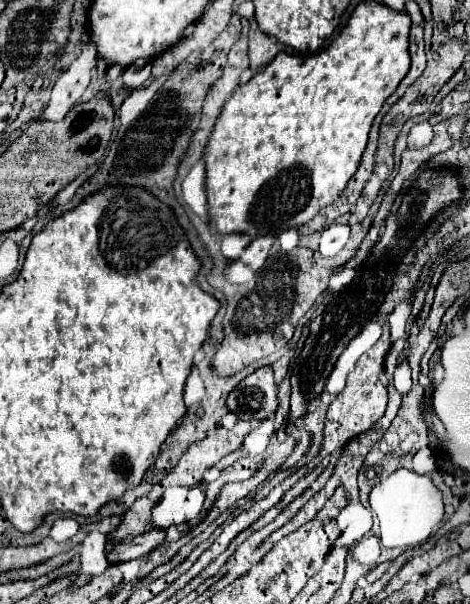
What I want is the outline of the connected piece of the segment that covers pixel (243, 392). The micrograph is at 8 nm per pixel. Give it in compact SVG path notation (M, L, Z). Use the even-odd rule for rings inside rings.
M270 366L246 376L228 396L226 406L242 420L264 420L278 408L278 390Z

